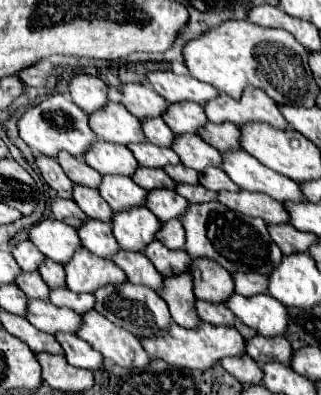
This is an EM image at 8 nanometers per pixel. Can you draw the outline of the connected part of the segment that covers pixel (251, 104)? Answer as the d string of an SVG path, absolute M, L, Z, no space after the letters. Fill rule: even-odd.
M244 88L240 100L230 98L228 94L218 94L214 100L204 104L204 112L210 122L234 122L236 126L248 122L266 122L276 128L286 128L288 122L280 114L276 102L266 96L260 88Z

